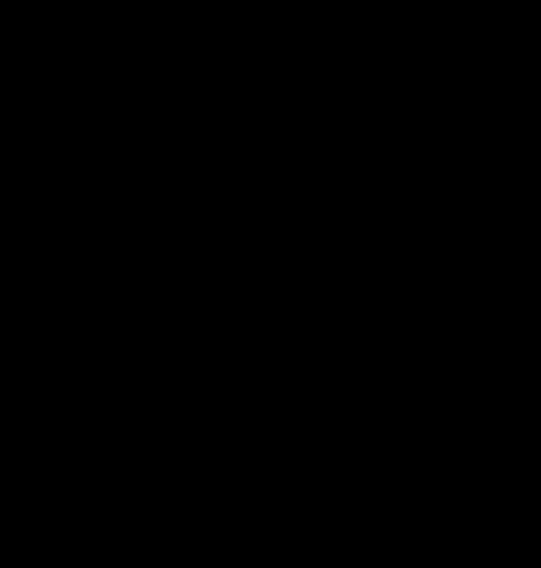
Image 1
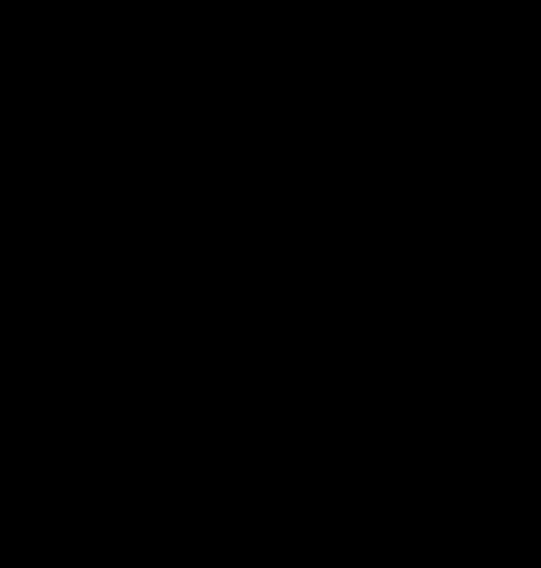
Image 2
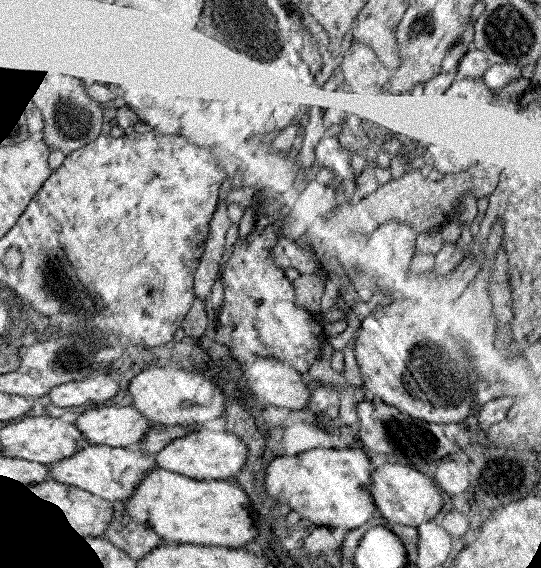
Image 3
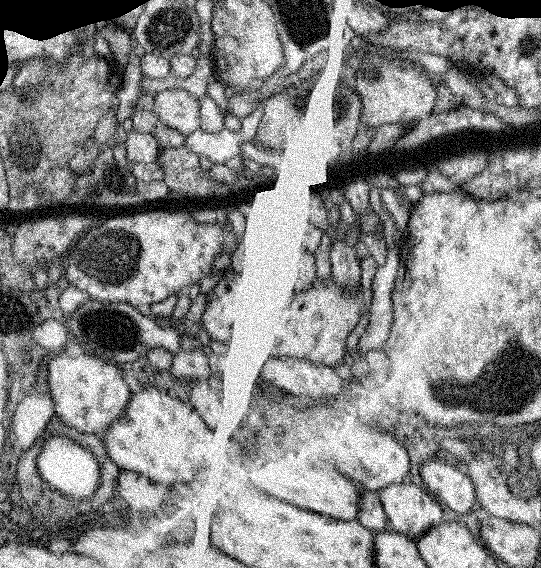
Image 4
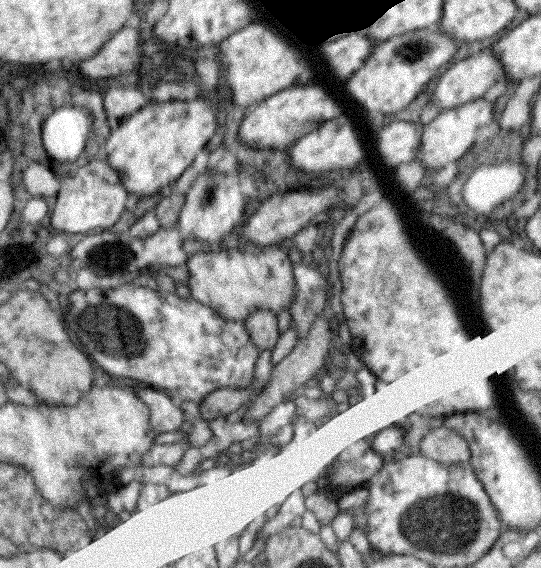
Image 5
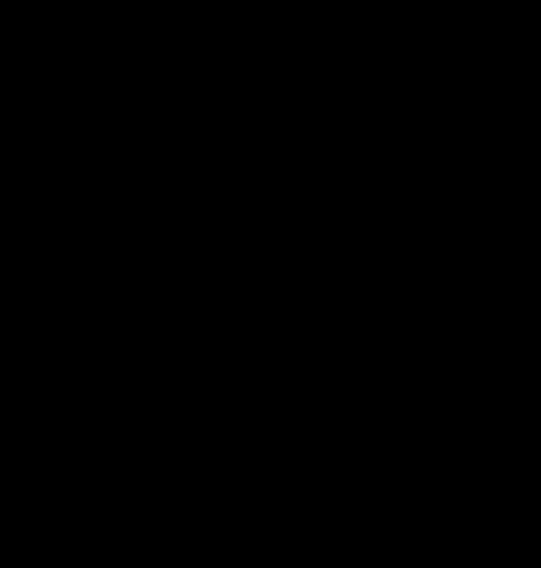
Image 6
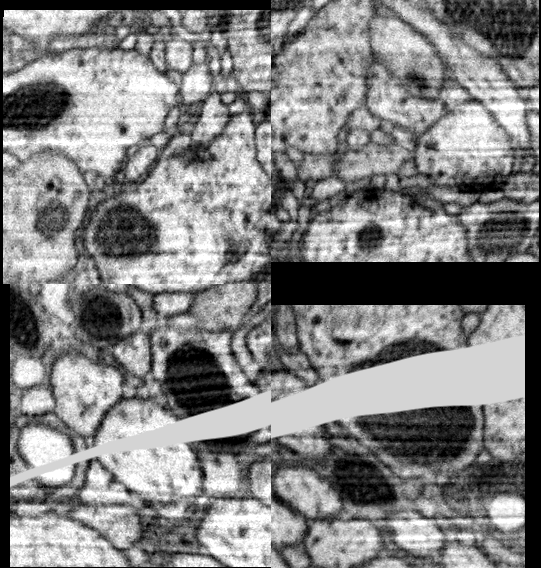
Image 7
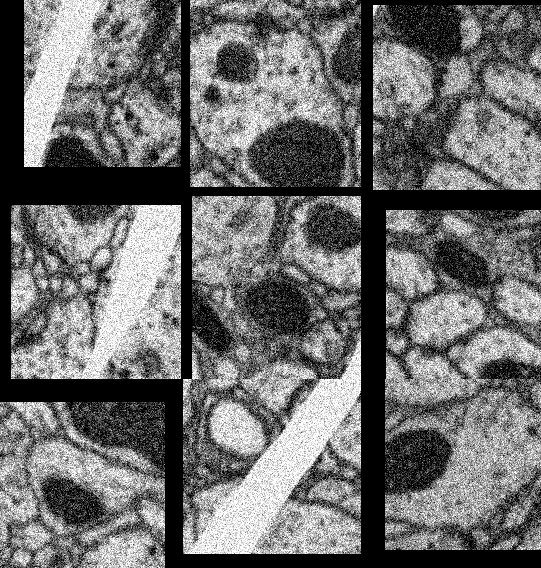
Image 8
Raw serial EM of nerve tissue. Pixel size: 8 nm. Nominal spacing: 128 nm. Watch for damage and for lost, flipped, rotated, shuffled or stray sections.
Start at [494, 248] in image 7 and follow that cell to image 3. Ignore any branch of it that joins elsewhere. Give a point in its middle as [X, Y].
[73, 123]

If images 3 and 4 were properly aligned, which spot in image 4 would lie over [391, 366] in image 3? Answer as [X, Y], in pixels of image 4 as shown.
[145, 271]

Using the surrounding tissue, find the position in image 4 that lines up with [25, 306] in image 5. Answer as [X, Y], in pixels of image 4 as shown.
[37, 273]

